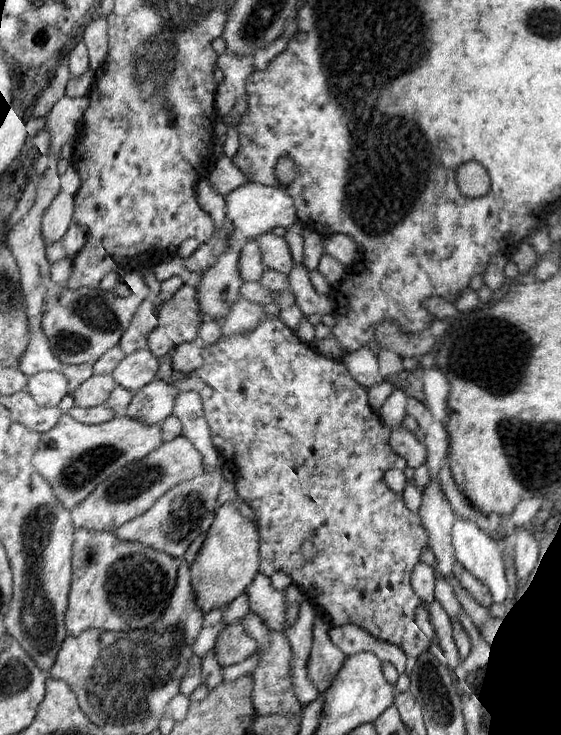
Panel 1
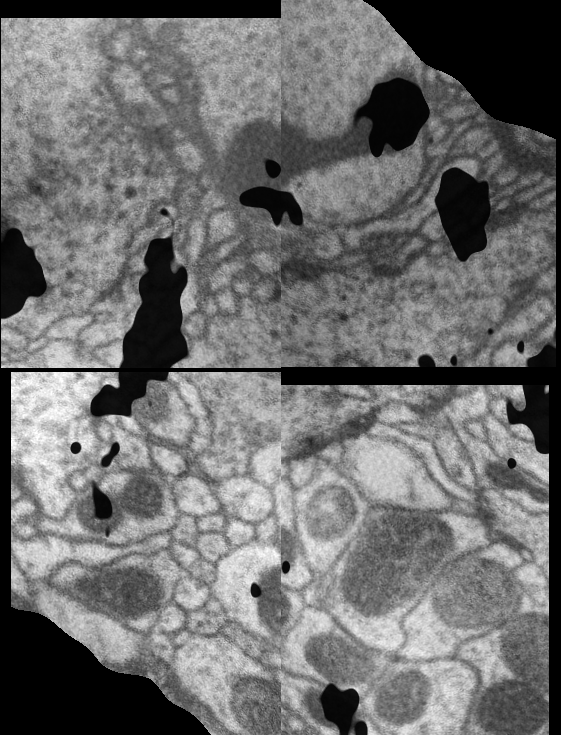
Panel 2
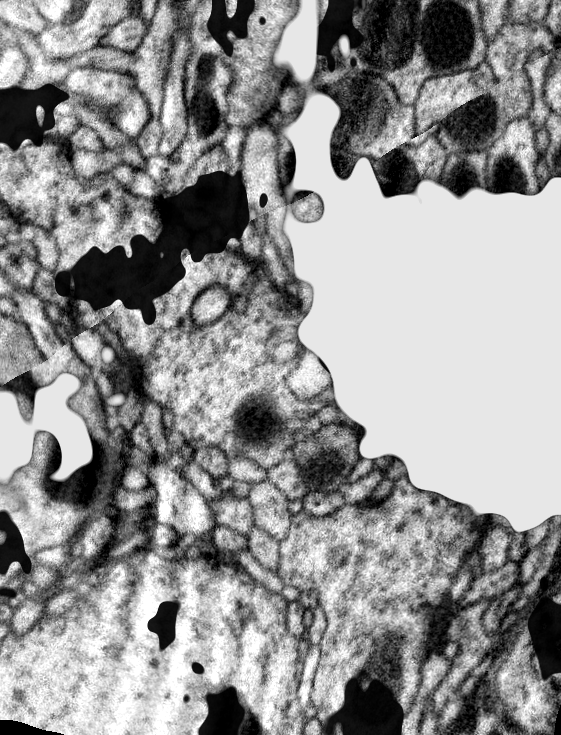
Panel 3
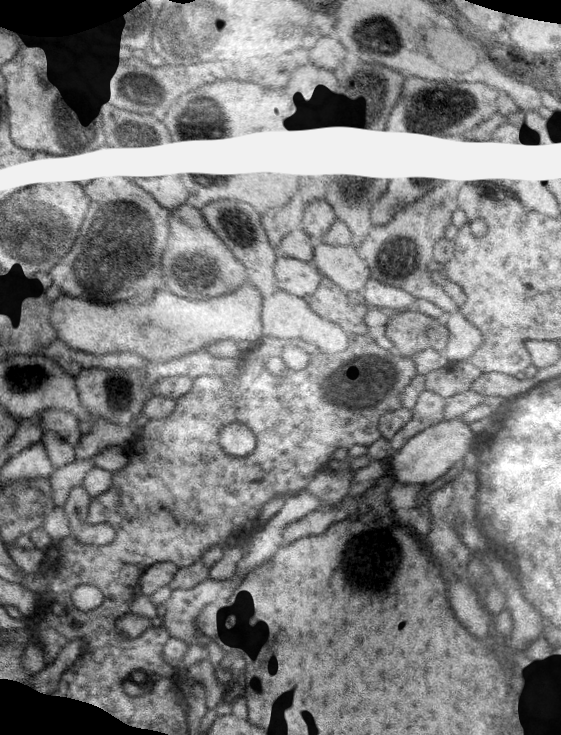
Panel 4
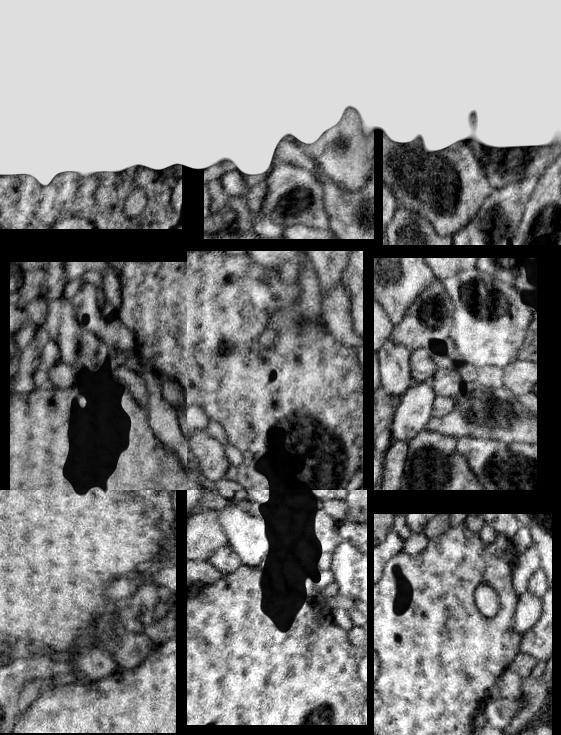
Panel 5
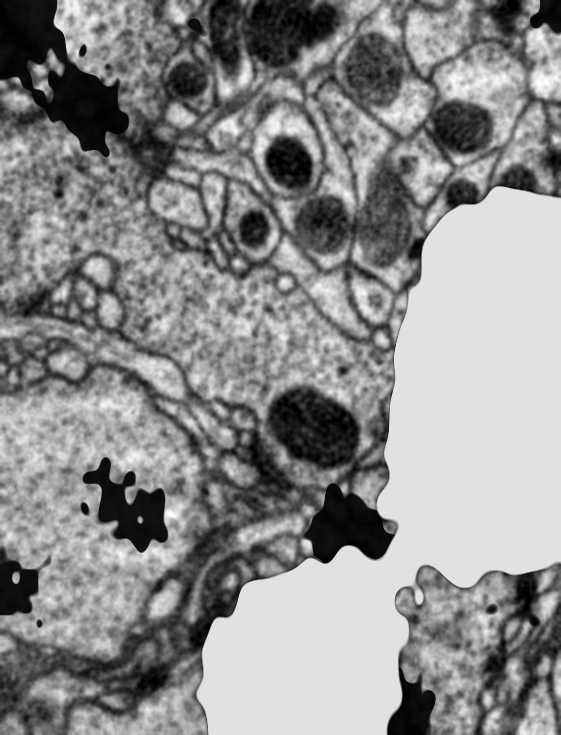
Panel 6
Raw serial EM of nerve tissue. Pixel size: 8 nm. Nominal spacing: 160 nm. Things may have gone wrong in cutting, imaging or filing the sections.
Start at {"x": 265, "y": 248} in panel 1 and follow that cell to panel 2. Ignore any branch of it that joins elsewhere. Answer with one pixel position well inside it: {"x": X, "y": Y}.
{"x": 95, "y": 335}

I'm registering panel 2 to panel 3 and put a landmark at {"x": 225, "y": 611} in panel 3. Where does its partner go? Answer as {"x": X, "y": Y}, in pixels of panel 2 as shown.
{"x": 58, "y": 276}

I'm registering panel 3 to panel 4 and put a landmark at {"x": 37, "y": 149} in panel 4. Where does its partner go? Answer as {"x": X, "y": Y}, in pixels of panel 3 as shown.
{"x": 416, "y": 112}

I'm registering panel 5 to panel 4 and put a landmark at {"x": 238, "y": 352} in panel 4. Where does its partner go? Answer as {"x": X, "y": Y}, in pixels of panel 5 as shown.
{"x": 329, "y": 307}

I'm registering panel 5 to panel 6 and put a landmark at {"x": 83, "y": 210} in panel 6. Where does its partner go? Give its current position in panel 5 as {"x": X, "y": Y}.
{"x": 101, "y": 193}

